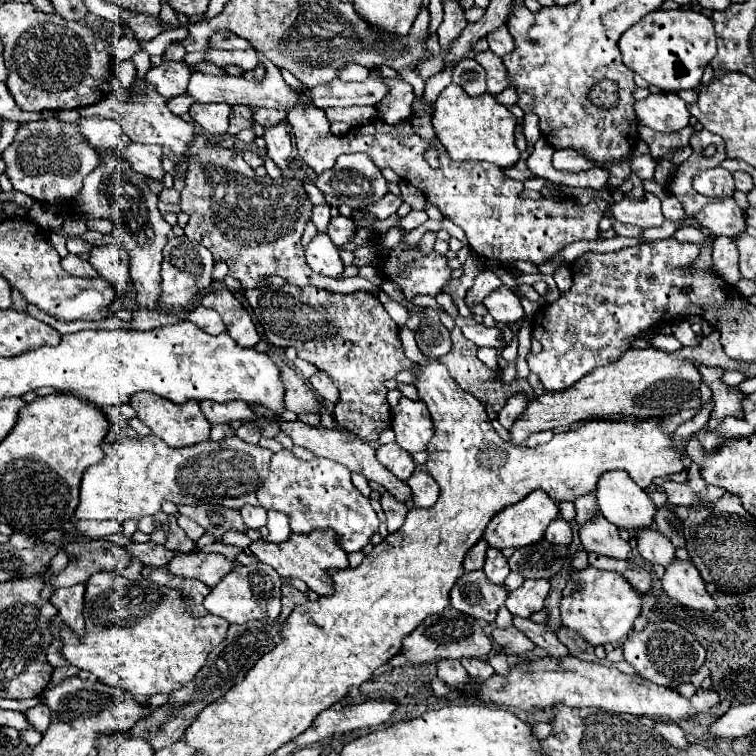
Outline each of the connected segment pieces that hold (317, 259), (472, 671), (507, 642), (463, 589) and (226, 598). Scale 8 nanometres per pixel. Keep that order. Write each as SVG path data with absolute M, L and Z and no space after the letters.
M317 233L309 241L309 245L305 245L305 257L307 257L309 267L315 273L341 279L343 263L339 259L339 251L333 245L333 241L329 241L329 237L325 233Z
M463 657L461 659L461 665L465 667L465 671L471 675L471 677L479 677L479 679L487 679L493 675L493 667L483 661L483 659L469 659L469 657Z
M509 627L509 629L495 629L493 631L493 641L499 643L501 647L507 649L507 655L527 655L529 651L533 651L537 645L525 637L519 629L515 627Z
M471 571L465 573L451 589L451 605L461 613L493 623L507 595L509 589L503 583L495 585L483 571Z
M253 563L249 567L239 565L225 575L205 597L205 609L211 615L223 617L227 623L249 623L249 621L277 621L281 615L281 577L275 569L265 563Z

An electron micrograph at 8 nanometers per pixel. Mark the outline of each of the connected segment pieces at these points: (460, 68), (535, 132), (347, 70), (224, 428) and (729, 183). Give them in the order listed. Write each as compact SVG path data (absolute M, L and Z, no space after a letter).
M463 59L453 69L453 83L463 87L473 97L479 97L479 95L483 95L487 91L485 69L475 59Z
M525 113L525 127L523 127L523 135L527 139L527 151L531 153L535 141L541 137L541 129L539 129L539 117L535 113Z
M347 63L345 67L341 67L337 71L337 77L341 81L363 81L369 77L369 69L363 65L357 65L357 63Z
M213 425L213 429L211 429L213 441L221 441L225 437L231 437L231 435L235 435L235 429L231 425Z
M723 167L697 173L697 177L693 179L693 187L705 197L731 197L735 191L733 175Z

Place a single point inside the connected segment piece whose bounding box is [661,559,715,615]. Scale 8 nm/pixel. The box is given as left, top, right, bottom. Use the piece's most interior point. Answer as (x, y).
(682, 581)

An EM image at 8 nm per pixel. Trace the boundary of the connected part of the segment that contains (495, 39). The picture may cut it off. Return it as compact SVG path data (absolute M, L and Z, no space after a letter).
M499 27L495 29L493 33L487 35L487 41L489 41L489 49L497 55L497 57L503 57L507 53L511 53L515 49L513 45L513 37L509 35L507 27Z

